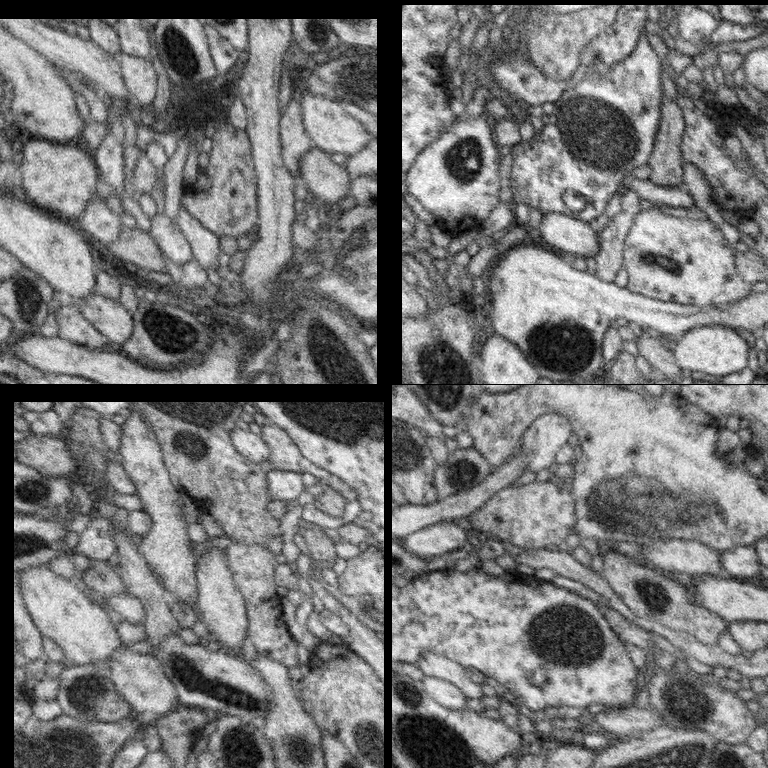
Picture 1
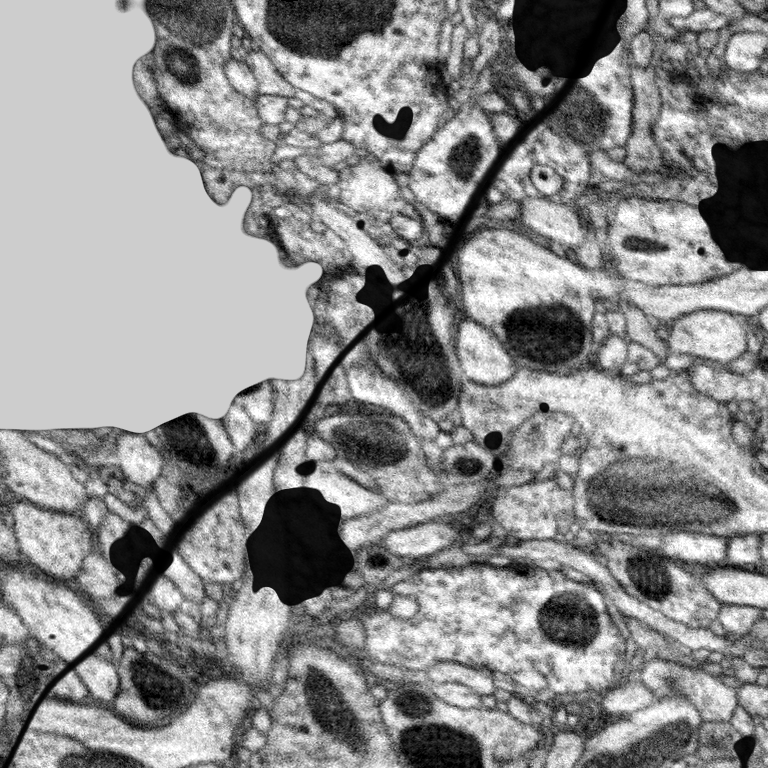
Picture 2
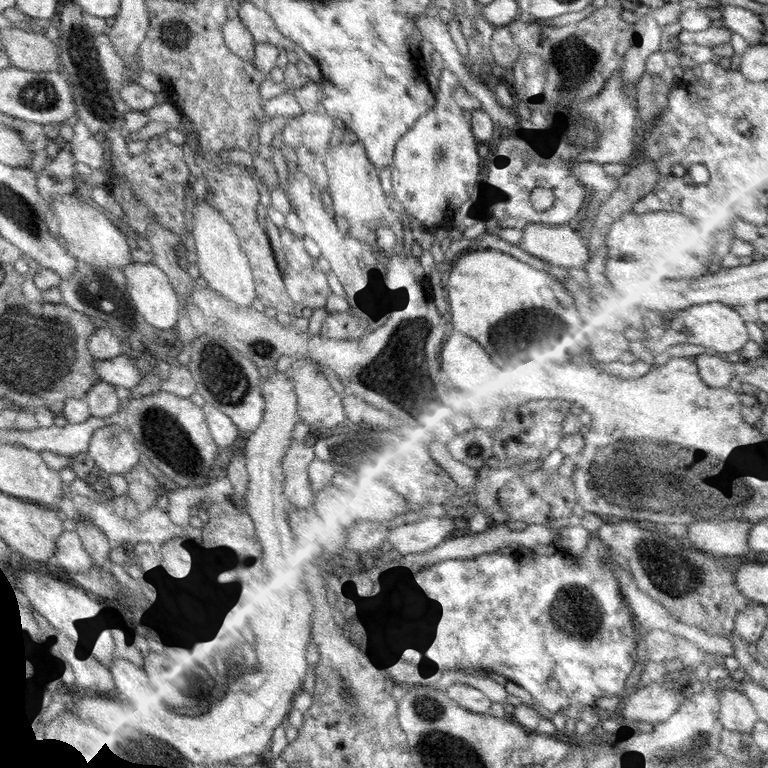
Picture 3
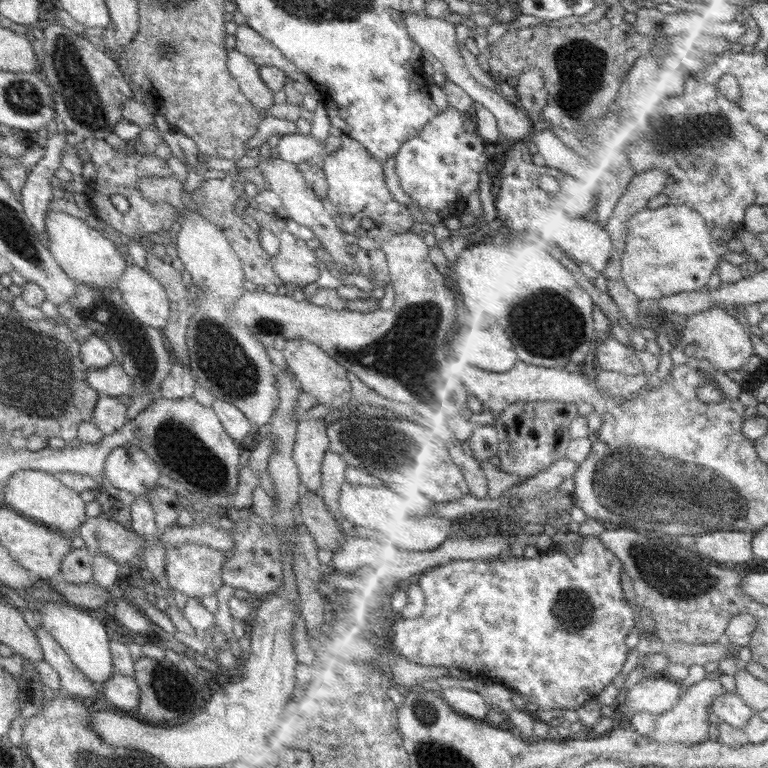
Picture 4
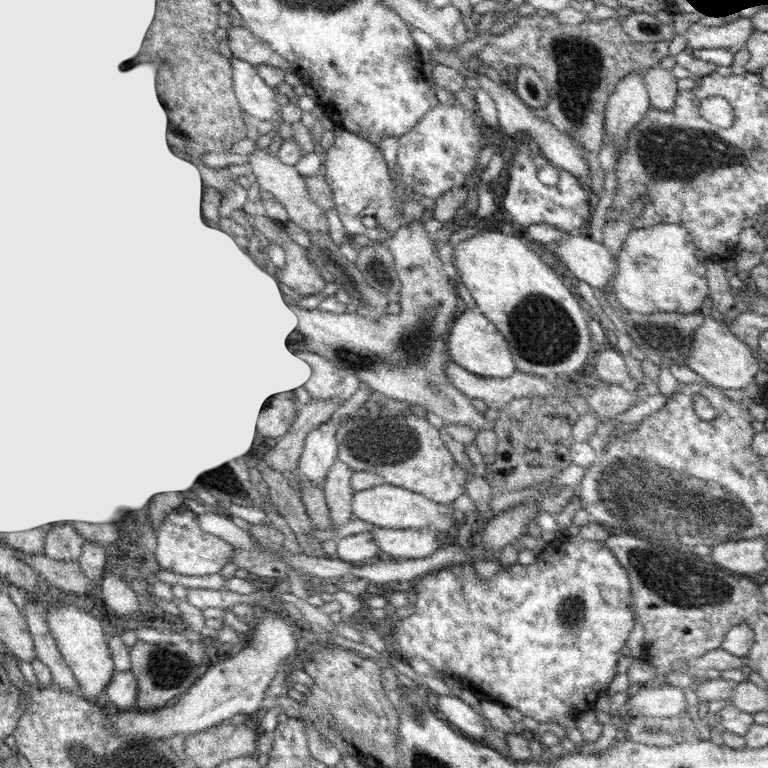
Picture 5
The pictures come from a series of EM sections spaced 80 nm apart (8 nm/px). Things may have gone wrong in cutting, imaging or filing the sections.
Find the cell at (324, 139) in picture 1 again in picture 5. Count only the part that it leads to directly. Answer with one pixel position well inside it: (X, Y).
(385, 505)

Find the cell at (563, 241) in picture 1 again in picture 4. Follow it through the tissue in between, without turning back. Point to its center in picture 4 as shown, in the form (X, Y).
(582, 241)

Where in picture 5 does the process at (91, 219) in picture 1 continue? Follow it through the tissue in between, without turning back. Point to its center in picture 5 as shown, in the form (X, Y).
(62, 543)

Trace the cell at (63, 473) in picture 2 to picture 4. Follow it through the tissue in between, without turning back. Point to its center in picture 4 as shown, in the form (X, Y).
(42, 496)

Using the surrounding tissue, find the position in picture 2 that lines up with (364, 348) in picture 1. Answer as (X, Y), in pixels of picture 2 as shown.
(364, 700)

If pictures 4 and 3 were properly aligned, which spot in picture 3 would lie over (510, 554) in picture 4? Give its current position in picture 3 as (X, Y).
(510, 550)

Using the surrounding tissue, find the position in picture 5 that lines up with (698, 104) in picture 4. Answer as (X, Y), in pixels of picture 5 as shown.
(686, 125)

